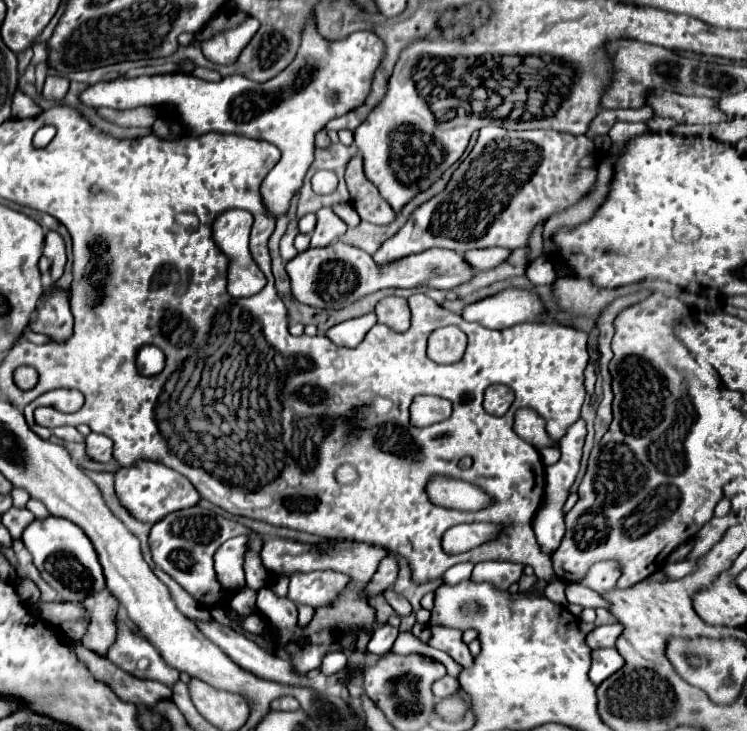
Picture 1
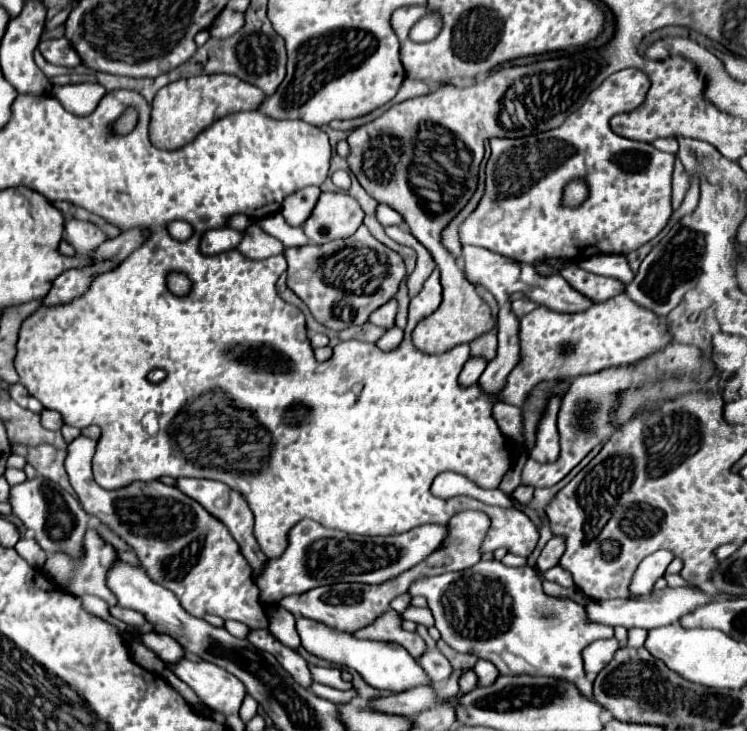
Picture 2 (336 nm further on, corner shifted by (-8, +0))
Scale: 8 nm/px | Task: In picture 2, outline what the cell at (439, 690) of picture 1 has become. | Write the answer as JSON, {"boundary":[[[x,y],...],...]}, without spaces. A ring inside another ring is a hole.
{"boundary":[[[438,649],[426,651],[420,657],[420,665],[422,665],[422,669],[426,671],[426,675],[430,677],[432,683],[440,683],[440,681],[448,679],[452,675],[452,671],[454,671],[452,665],[450,665],[450,661]]]}

